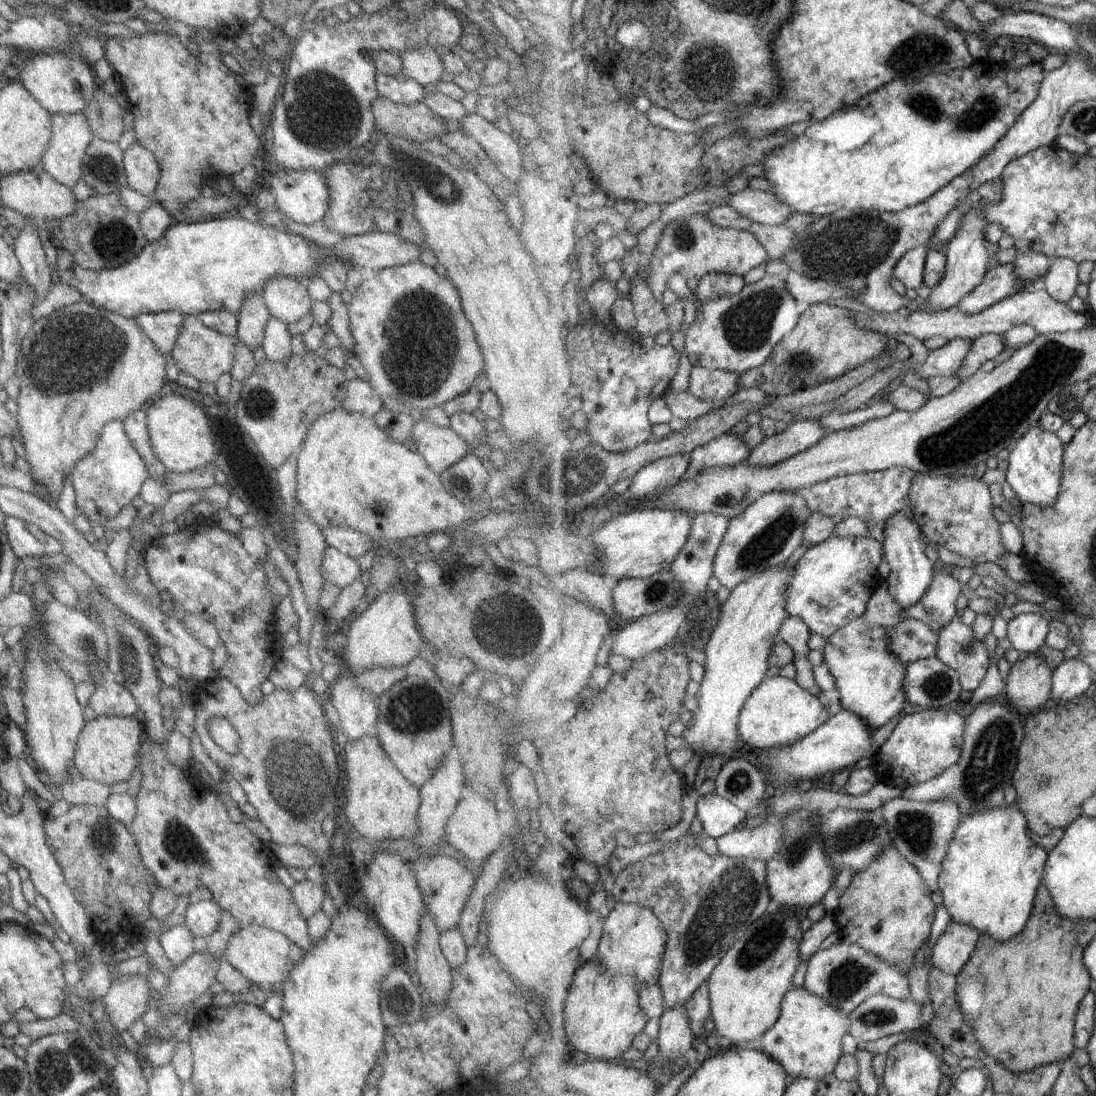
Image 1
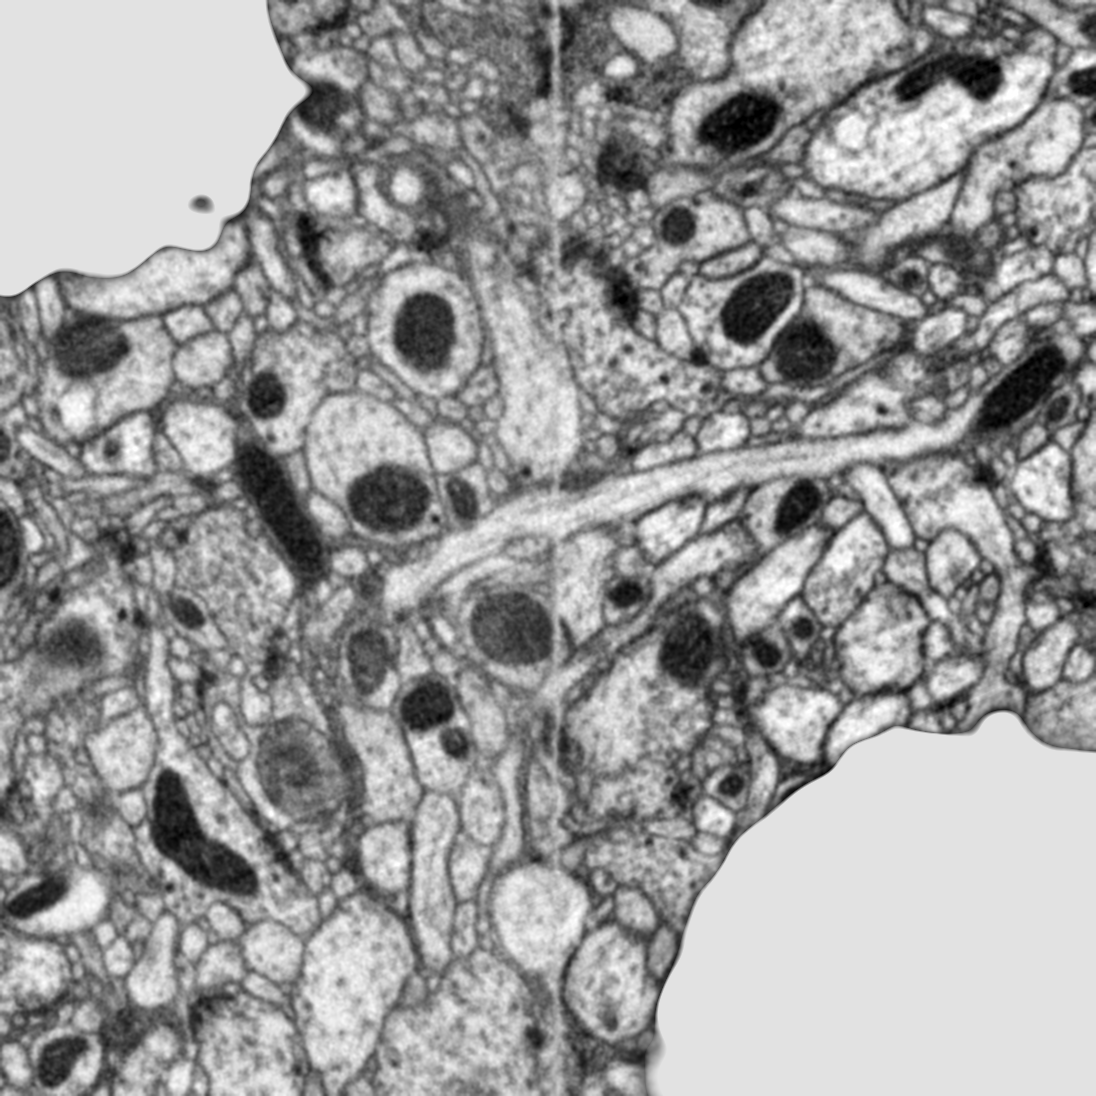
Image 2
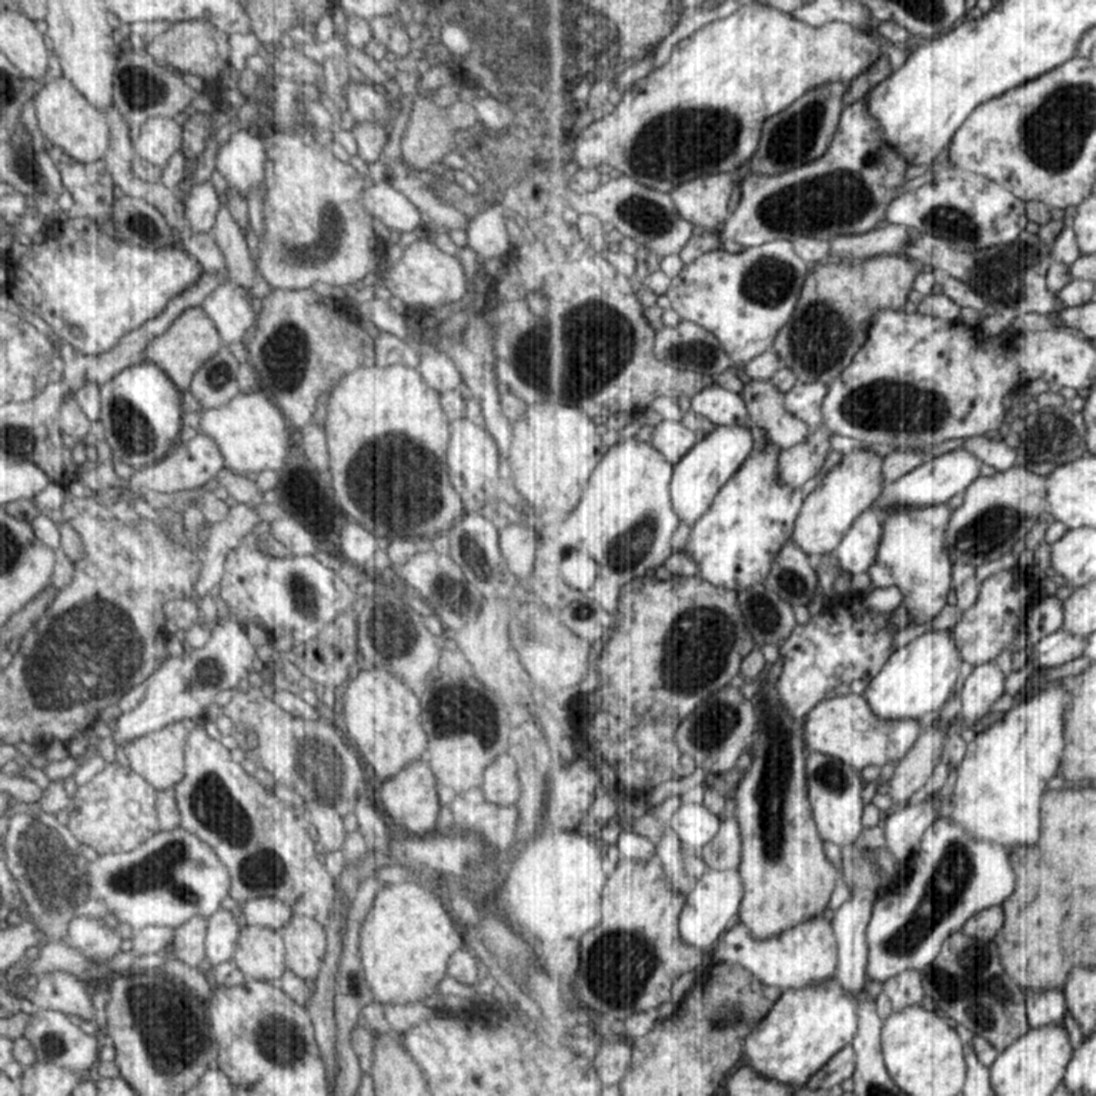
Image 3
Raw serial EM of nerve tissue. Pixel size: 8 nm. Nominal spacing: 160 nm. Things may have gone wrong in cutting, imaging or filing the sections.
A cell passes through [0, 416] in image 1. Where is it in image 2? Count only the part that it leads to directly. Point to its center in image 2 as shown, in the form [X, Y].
[45, 451]

